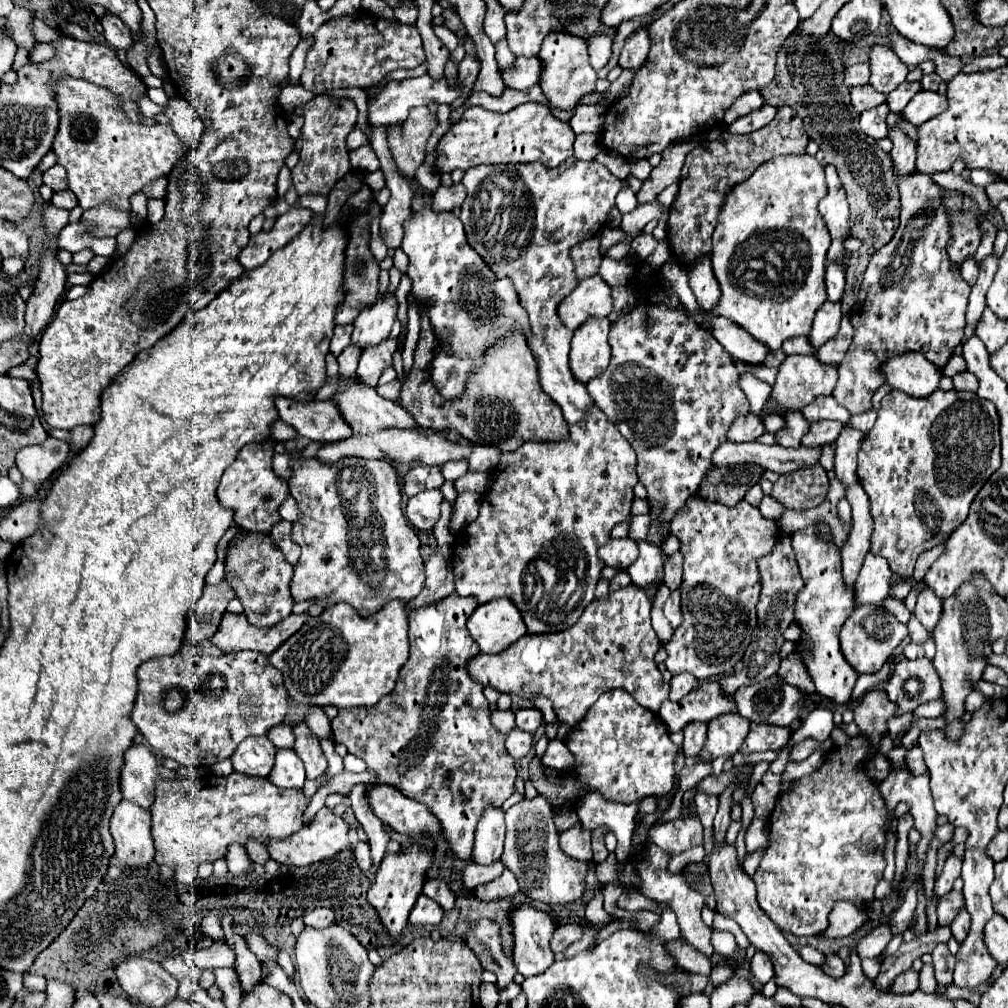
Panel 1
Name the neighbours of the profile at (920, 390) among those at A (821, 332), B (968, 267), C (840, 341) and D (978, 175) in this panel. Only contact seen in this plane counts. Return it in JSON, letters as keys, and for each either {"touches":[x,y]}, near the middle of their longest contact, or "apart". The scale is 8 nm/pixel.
{"A":"apart","B":"apart","C":"apart","D":"apart"}

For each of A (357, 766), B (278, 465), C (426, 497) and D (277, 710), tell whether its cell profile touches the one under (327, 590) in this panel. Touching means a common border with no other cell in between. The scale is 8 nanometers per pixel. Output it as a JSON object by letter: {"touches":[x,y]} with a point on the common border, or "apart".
{"A":"apart","B":{"touches":[291,470]},"C":{"touches":[409,523]},"D":"apart"}

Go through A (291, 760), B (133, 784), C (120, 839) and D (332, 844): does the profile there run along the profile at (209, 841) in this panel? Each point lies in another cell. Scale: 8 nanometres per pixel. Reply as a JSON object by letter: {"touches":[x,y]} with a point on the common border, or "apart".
{"A":{"touches":[282,787]},"B":{"touches":[154,793]},"C":{"touches":[151,835]},"D":{"touches":[285,837]}}

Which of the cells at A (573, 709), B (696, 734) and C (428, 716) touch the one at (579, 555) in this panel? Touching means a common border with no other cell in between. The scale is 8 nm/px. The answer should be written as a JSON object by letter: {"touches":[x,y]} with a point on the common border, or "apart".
{"A":{"touches":[562,629]},"B":"apart","C":{"touches":[468,595]}}

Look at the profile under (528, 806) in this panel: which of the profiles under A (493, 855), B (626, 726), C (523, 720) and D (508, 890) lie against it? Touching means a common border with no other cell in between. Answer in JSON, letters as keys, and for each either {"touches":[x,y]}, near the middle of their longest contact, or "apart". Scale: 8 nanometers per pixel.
{"A":{"touches":[504,835]},"B":{"touches":[548,800]},"C":"apart","D":{"touches":[514,877]}}

